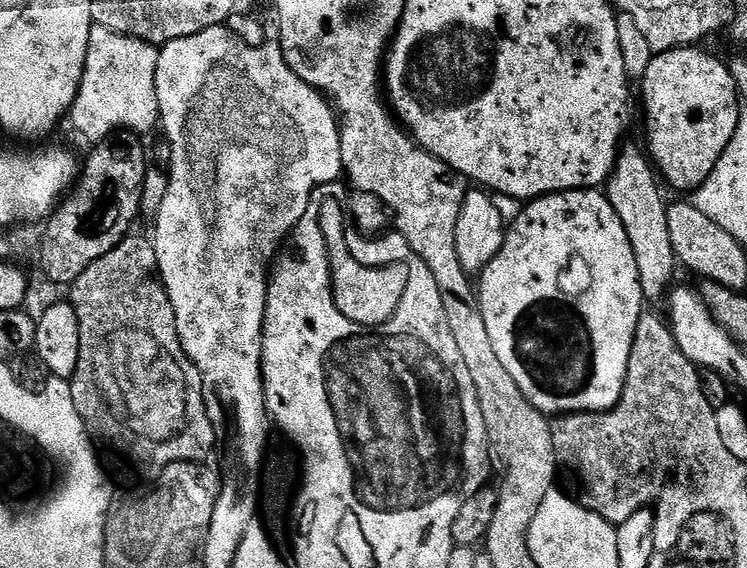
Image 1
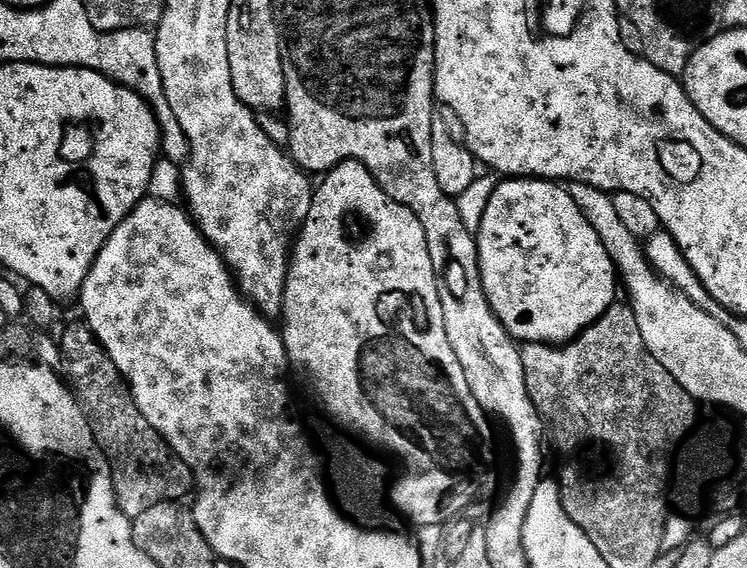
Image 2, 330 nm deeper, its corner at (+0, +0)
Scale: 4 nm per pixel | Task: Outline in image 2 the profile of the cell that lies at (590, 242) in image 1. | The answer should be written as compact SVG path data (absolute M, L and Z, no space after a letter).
M504 178L487 203L480 232L475 235L480 255L480 277L486 298L502 326L521 345L563 346L617 303L618 273L606 247L587 222L569 189L551 180Z

